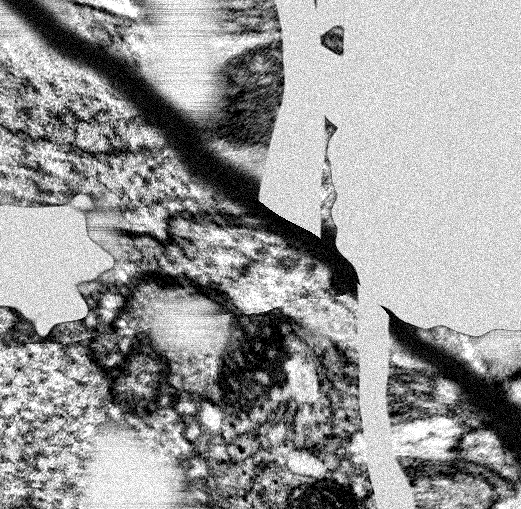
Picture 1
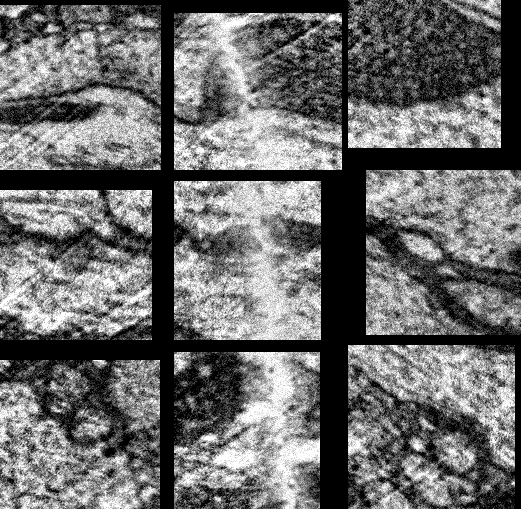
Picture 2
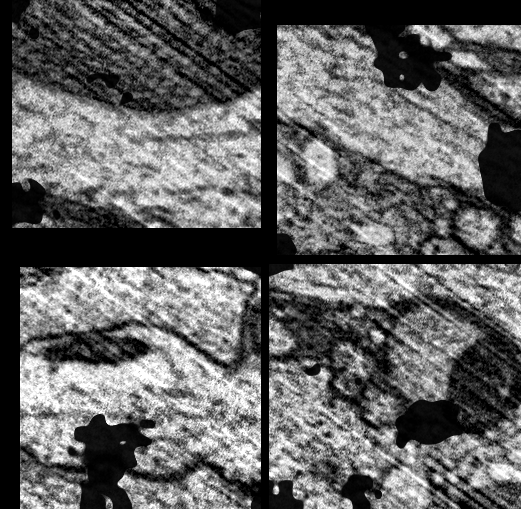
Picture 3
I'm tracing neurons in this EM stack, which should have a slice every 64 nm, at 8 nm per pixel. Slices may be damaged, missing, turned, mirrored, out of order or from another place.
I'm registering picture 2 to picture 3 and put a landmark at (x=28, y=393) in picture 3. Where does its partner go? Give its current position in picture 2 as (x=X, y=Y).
(x=5, y=148)

